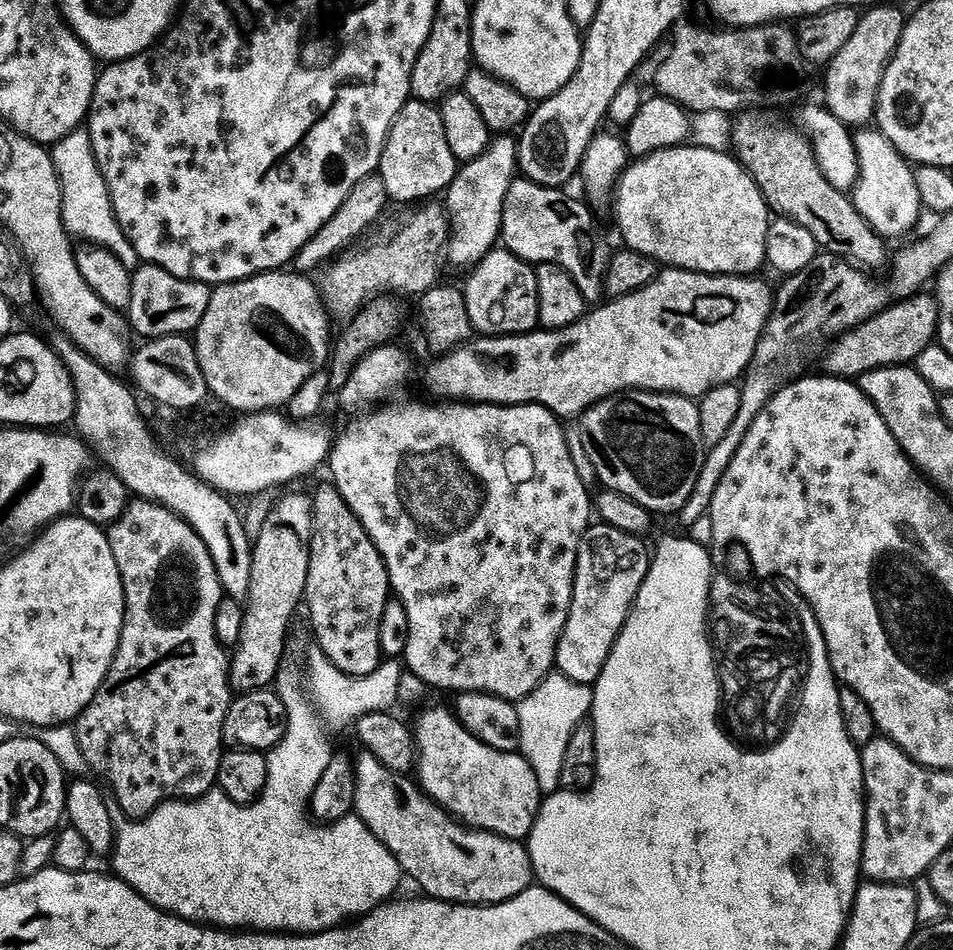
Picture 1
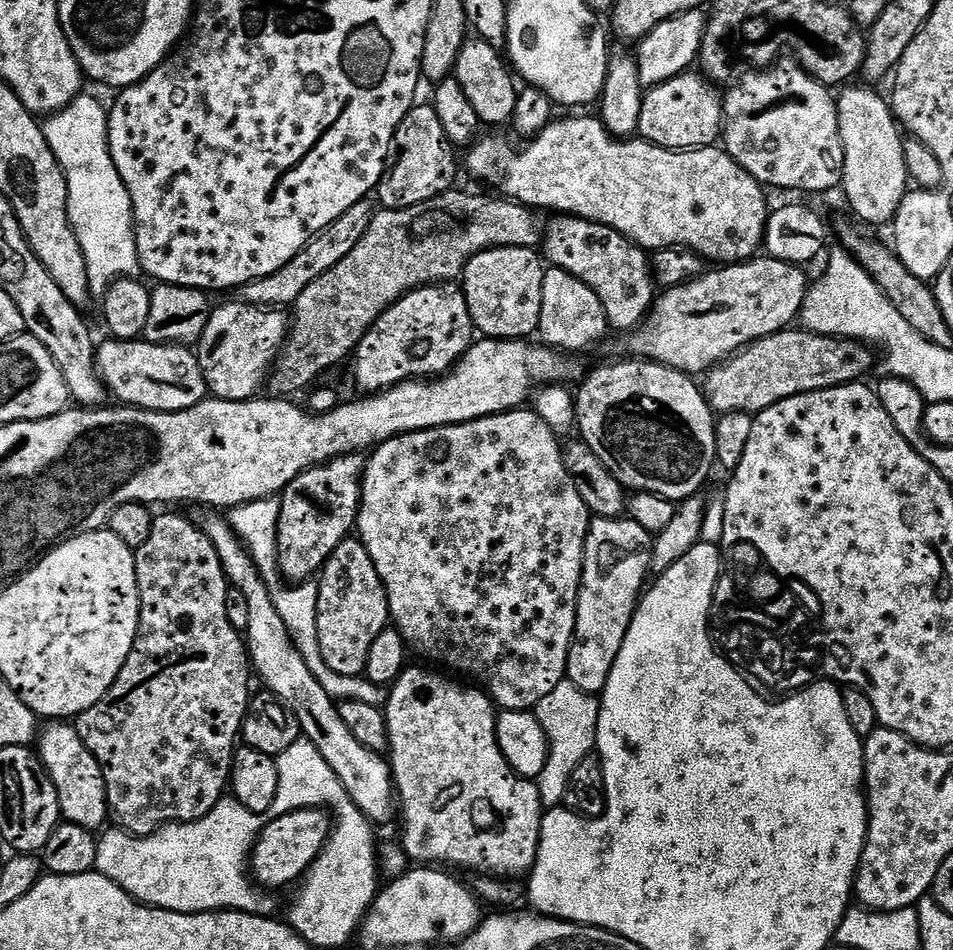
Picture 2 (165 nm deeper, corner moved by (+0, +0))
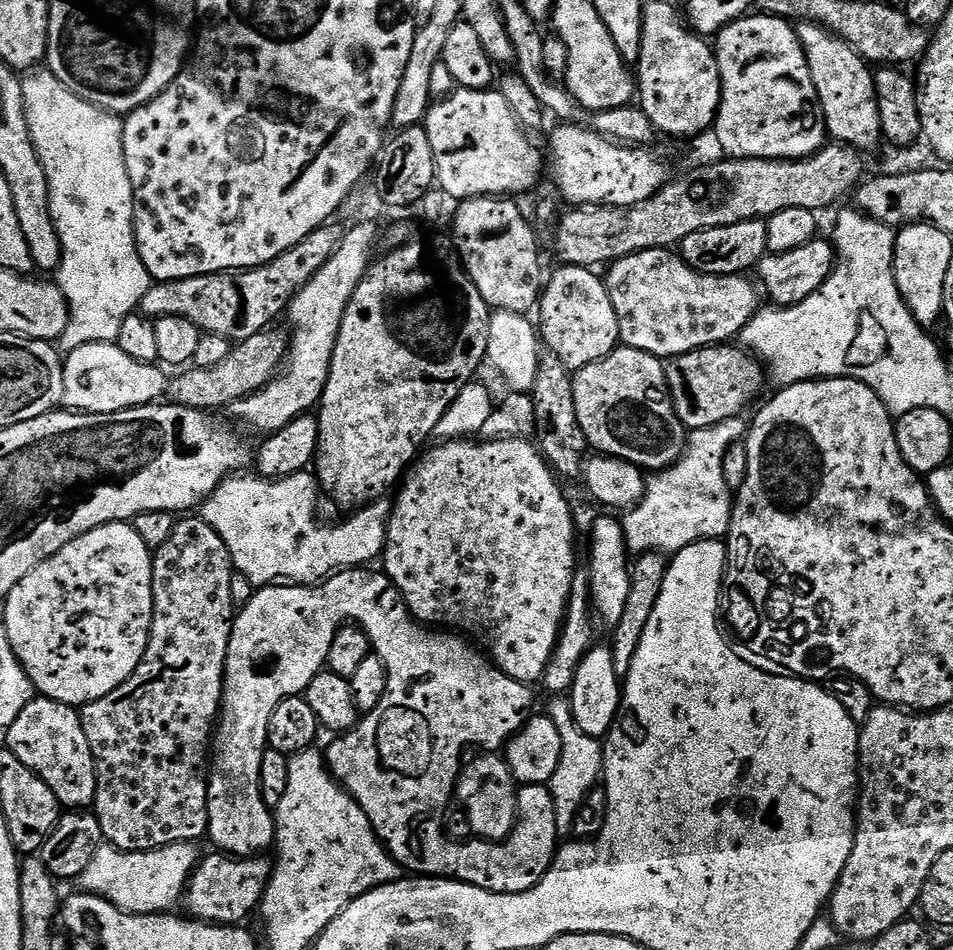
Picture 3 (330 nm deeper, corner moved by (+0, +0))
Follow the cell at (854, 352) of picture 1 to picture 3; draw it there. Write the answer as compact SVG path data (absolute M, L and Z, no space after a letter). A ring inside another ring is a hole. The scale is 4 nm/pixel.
M731 343L713 344L710 348L699 348L690 354L673 356L667 361L668 391L672 393L672 405L678 418L689 430L714 427L727 419L739 417L743 408L759 394L764 388L764 376L766 380L766 368L757 360L751 352Z

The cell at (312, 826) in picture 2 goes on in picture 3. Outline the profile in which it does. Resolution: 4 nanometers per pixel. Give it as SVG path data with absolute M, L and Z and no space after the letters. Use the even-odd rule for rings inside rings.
M219 850L213 851L213 856L208 856L197 863L188 881L187 889L182 897L183 907L188 907L187 915L194 920L203 920L206 924L227 924L240 926L245 923L248 915L255 913L261 905L263 895L266 894L267 884L271 880L273 861L267 855L246 856L237 858L227 855Z

